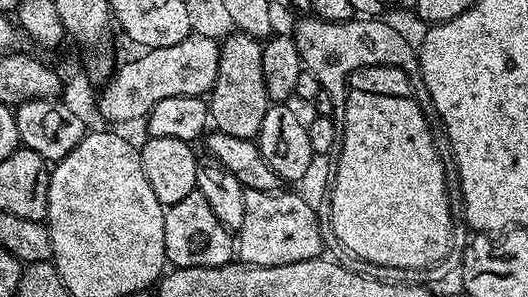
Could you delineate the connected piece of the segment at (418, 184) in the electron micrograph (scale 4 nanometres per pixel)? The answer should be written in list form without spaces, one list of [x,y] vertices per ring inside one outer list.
[[[351,90],[346,97],[344,105],[344,121],[340,125],[340,146],[337,148],[336,156],[338,155],[338,168],[334,171],[334,188],[330,191],[330,227],[328,223],[328,231],[338,238],[338,243],[346,251],[351,251],[358,259],[363,259],[366,263],[371,263],[374,267],[395,267],[398,271],[417,272],[419,267],[431,267],[433,263],[439,263],[441,259],[447,258],[451,254],[450,242],[454,239],[454,219],[450,216],[450,191],[446,188],[446,167],[442,164],[442,159],[438,156],[438,147],[434,144],[434,135],[430,132],[430,123],[426,120],[426,115],[422,112],[422,107],[414,99],[405,99],[402,95],[381,95],[378,91],[354,91]]]

